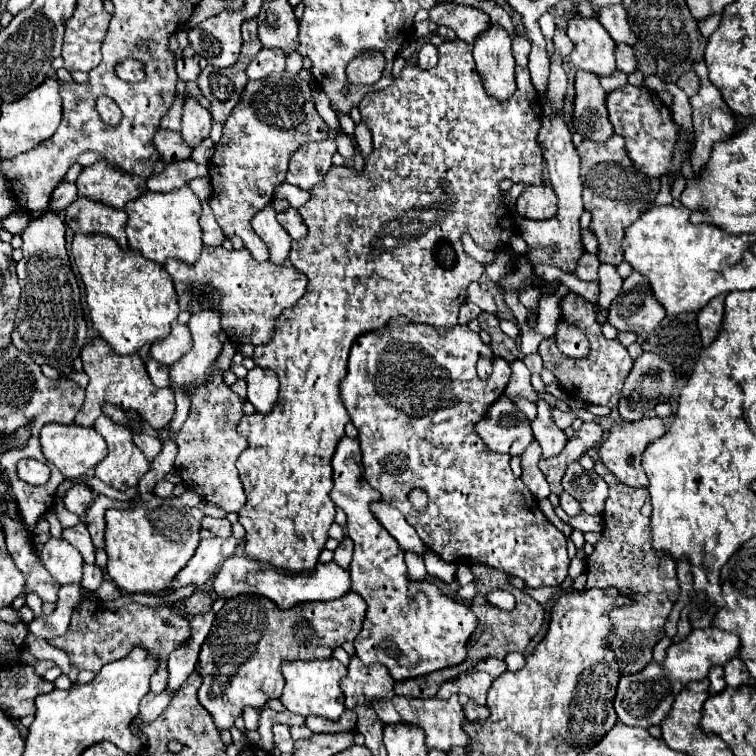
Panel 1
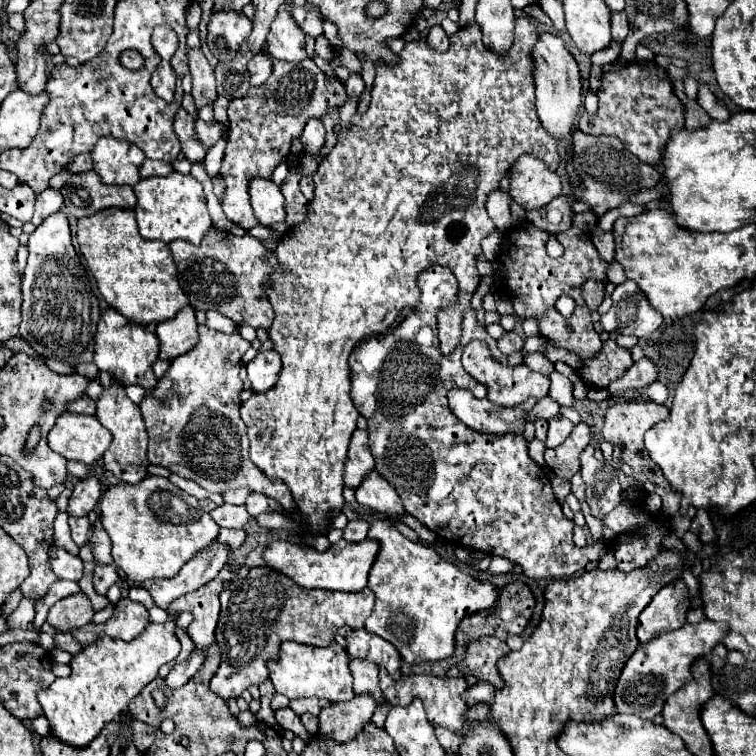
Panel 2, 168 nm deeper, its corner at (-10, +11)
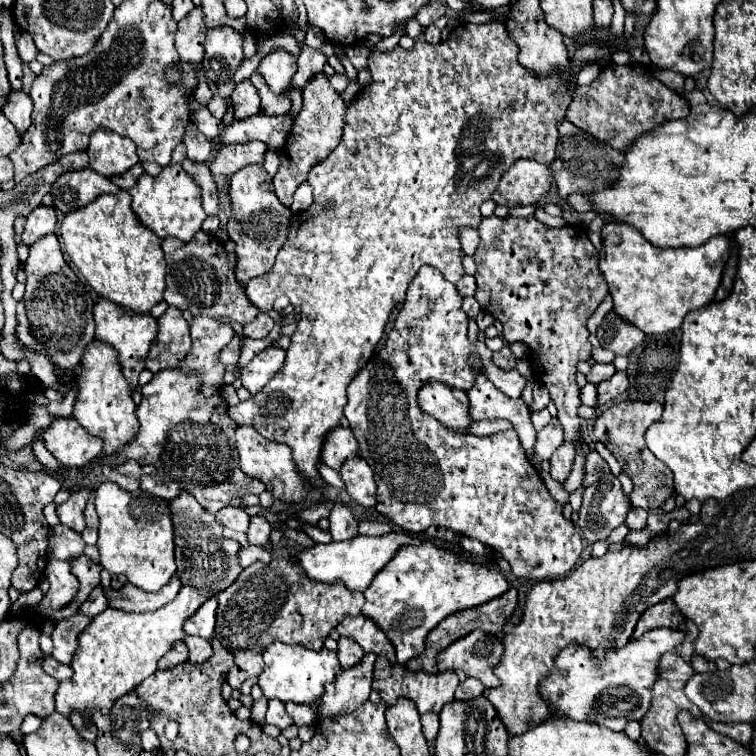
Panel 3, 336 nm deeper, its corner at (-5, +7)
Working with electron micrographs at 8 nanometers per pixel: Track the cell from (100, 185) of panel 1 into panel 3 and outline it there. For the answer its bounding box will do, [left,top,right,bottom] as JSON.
[87,129,139,177]

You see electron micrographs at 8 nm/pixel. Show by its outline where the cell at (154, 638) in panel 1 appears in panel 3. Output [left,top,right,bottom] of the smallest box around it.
[159,641,189,669]

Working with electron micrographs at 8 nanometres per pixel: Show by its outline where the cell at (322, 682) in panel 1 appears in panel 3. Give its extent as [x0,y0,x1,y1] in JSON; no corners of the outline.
[259,643,341,703]

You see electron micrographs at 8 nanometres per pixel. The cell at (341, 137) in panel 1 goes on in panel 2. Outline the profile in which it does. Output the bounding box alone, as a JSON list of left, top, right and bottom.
[220,59,348,229]

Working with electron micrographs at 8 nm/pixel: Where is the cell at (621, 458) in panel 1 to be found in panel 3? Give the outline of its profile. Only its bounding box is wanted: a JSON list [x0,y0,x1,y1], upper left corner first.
[593,401,673,509]

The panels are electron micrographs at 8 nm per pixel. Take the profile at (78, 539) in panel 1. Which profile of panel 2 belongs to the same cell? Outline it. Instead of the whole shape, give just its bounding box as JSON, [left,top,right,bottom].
[70,517,92,547]

